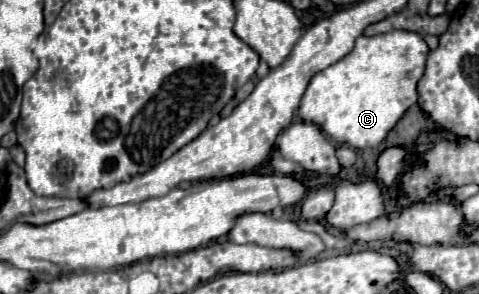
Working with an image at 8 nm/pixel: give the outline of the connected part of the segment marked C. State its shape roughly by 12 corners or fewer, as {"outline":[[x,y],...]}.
{"outline":[[360,36],[318,72],[298,116],[376,148],[412,104],[428,46]]}

